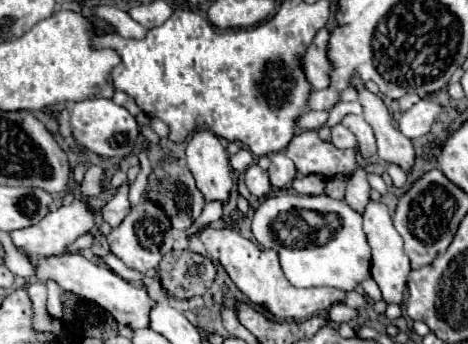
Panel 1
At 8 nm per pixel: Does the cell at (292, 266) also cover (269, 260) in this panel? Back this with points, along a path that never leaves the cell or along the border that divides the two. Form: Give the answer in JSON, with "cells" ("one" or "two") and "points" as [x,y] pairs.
{"cells":"two","points":[[258,244],[262,248],[277,251],[283,273],[291,282],[291,285],[298,288],[334,287],[346,292]]}

